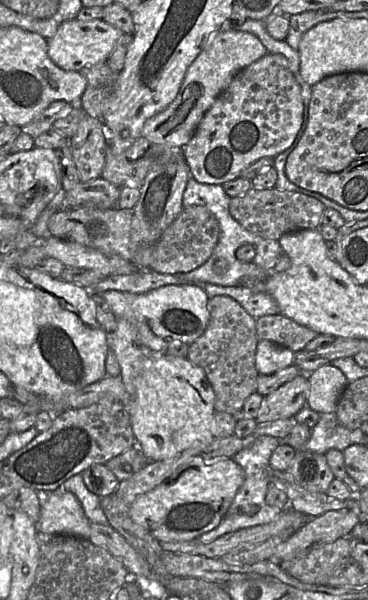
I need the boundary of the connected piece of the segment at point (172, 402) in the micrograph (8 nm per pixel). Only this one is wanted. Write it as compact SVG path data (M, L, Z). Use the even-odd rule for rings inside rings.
M149 353L144 357L142 373L137 377L134 396L125 389L120 375L105 376L80 391L65 397L63 410L81 409L99 401L105 394L121 400L130 416L136 444L150 461L163 461L185 450L210 446L213 436L215 394L204 370L189 359Z

